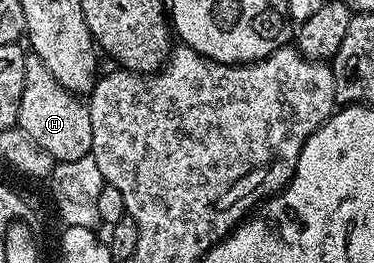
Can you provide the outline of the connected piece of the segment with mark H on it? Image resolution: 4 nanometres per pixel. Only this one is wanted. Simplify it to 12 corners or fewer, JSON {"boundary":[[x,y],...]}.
{"boundary":[[25,58],[16,128],[54,162],[93,152],[91,111]]}

